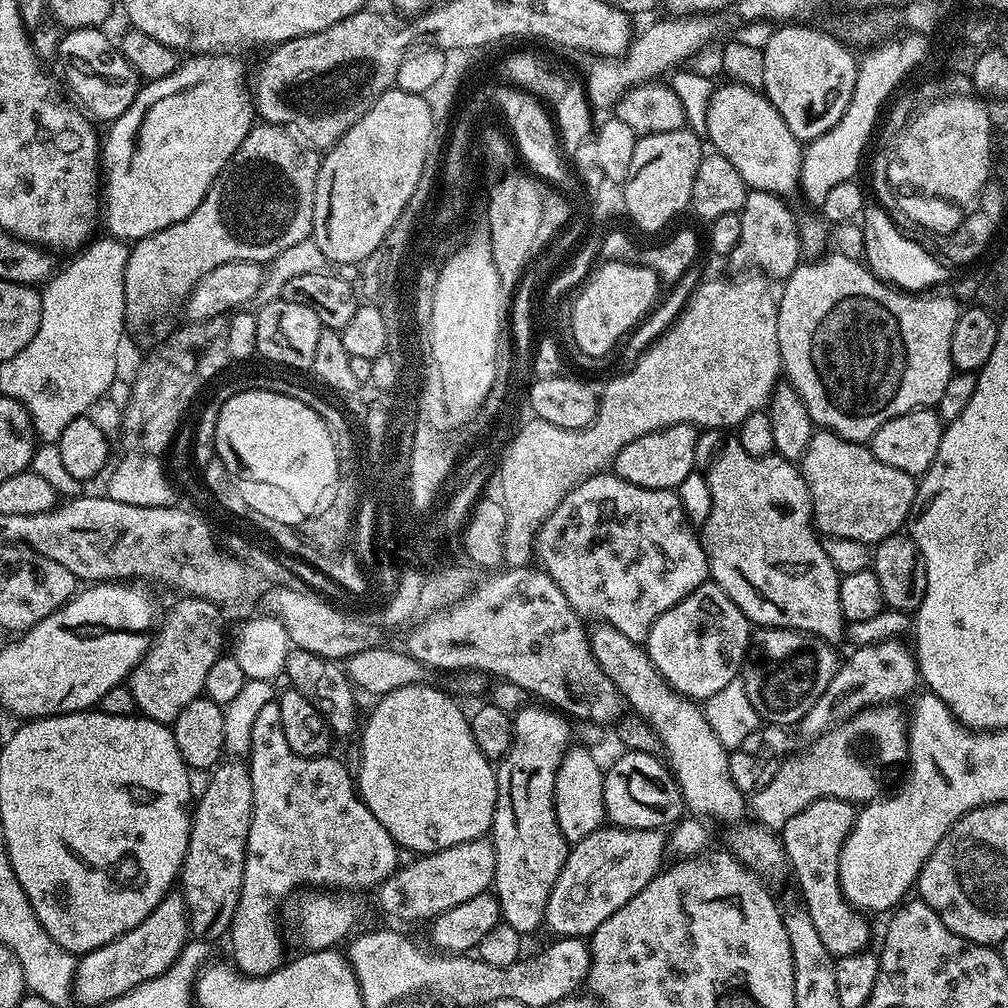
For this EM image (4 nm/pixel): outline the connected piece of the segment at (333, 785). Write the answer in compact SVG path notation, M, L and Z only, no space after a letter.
M275 702L267 704L255 716L250 746L252 751L246 763L252 779L254 810L248 835L242 894L230 929L230 960L246 976L269 976L286 960L285 937L278 923L278 910L276 914L280 899L282 904L285 898L291 897L301 886L327 886L332 890L375 889L396 871L398 845L386 830L386 826L382 826L382 822L374 818L374 814L360 799L353 773L351 776L338 761L332 760L331 755L302 758L294 754L294 750L290 750L286 743L286 734L282 734L282 717L278 714Z

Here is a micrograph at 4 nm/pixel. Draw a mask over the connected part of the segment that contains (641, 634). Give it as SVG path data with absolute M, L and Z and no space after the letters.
M605 470L571 488L536 533L535 555L543 571L566 594L566 602L588 622L600 621L637 642L647 641L652 624L666 610L709 579L704 545L671 488L643 488Z

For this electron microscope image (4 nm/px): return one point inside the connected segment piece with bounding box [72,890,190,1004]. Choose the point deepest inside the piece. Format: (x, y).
(144, 953)

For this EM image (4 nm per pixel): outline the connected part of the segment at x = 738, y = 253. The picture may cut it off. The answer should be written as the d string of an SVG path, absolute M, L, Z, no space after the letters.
M749 191L744 208L739 212L742 238L738 238L738 246L734 246L730 257L734 267L744 268L740 270L759 270L773 281L783 282L802 263L800 224L795 214L784 204L787 203L781 197L769 192Z

